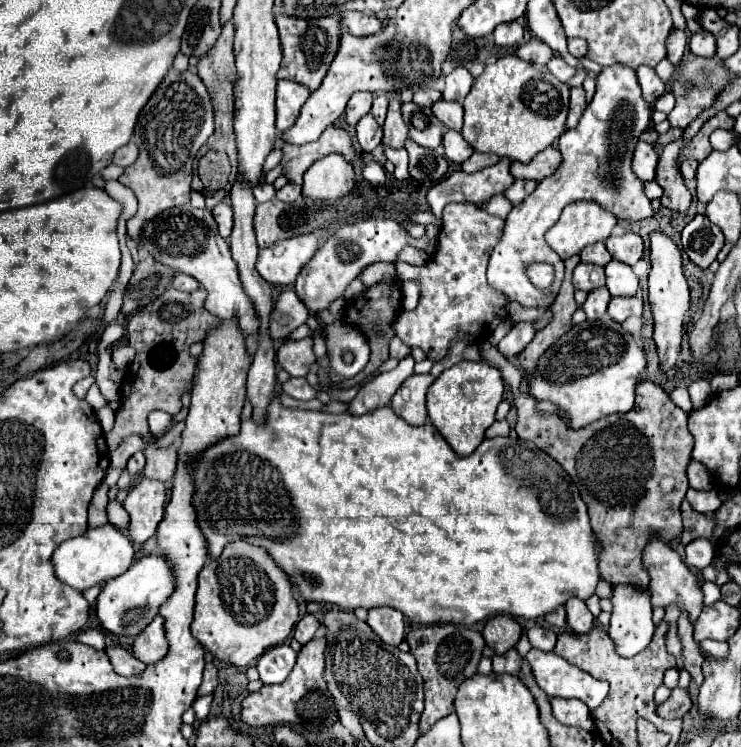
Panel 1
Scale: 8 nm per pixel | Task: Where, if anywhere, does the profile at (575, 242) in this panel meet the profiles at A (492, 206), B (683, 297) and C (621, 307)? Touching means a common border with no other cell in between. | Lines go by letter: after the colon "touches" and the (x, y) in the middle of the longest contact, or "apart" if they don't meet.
A: apart
B: apart
C: apart

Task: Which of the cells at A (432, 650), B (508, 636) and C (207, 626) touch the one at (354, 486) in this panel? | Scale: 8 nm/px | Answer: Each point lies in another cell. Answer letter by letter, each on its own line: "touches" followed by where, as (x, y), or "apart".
A: touches (444, 623)
B: touches (501, 613)
C: touches (283, 571)

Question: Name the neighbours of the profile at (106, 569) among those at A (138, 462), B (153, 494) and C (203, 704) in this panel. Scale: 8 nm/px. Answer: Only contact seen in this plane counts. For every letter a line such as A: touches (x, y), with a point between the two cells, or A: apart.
A: apart
B: touches (130, 540)
C: apart

